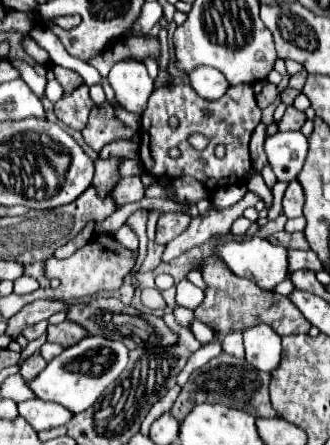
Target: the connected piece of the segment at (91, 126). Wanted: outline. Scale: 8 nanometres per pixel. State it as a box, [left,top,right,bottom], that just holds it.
[83,106,133,152]

